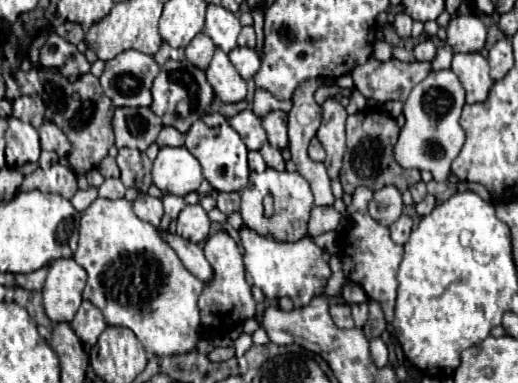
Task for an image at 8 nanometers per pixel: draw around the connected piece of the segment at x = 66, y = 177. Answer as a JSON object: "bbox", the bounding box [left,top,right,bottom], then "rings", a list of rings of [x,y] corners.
{"bbox":[19,163,78,199],"rings":[[[59,163],[52,165],[49,169],[36,169],[31,174],[24,177],[19,191],[30,191],[38,189],[42,192],[57,193],[72,199],[74,193],[78,191],[76,185],[76,175],[72,169]]]}

